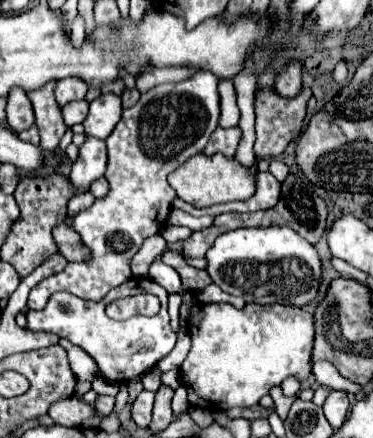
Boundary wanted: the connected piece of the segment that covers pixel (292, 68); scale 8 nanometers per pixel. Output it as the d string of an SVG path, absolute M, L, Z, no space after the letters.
M289 60L275 78L275 90L283 96L295 96L301 86L301 64L299 60Z

